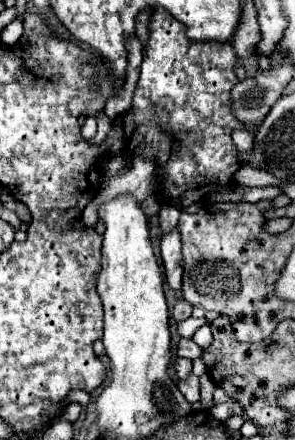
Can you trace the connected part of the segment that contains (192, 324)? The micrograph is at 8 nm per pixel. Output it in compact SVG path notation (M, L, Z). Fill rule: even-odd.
M188 317L188 319L184 319L182 323L178 323L178 333L180 333L182 337L192 337L194 331L196 331L198 327L202 327L202 325L210 325L210 321L208 321L206 317L202 317L202 319Z

